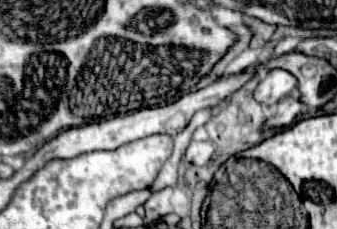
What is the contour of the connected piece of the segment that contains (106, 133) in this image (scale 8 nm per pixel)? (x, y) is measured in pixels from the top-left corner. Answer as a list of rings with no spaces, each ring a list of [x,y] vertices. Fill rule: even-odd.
[[[240,73],[240,75],[232,75],[228,79],[218,79],[216,83],[208,85],[204,89],[198,89],[194,93],[182,95],[178,101],[168,103],[164,107],[154,107],[154,109],[146,107],[146,109],[138,109],[138,111],[122,115],[122,117],[112,117],[112,119],[106,119],[106,121],[100,121],[100,123],[90,123],[90,125],[84,125],[84,127],[66,129],[66,131],[62,131],[62,135],[58,135],[58,137],[50,139],[48,143],[44,143],[24,163],[24,167],[18,171],[18,175],[22,175],[22,181],[26,181],[26,179],[30,179],[30,175],[34,175],[38,169],[42,169],[46,165],[46,161],[50,161],[50,159],[70,159],[70,157],[76,157],[76,155],[82,155],[82,153],[88,153],[88,151],[98,151],[98,149],[118,149],[124,143],[130,143],[130,141],[136,141],[136,139],[148,137],[148,135],[156,135],[156,133],[166,133],[166,135],[174,137],[188,125],[188,121],[192,119],[192,115],[196,111],[200,111],[204,107],[216,107],[220,101],[226,101],[252,75],[254,73]]]

